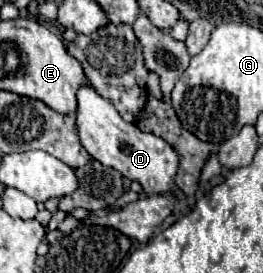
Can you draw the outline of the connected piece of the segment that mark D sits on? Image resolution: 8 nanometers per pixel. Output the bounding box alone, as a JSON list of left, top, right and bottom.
[76,85,178,195]

